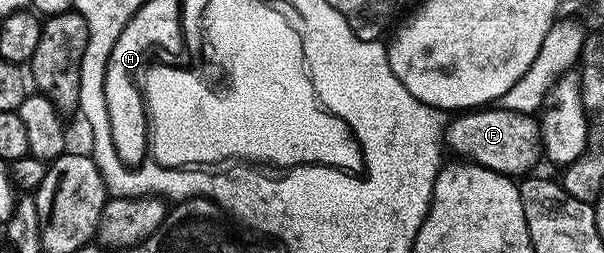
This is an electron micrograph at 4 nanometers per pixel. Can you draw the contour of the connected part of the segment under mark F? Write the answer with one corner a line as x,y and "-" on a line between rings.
475,108
462,112
449,123
444,135
447,147
455,150
455,155
471,162
477,162
485,170
494,170
507,176
526,176
543,157
542,131
537,117
518,111
504,111
495,108

